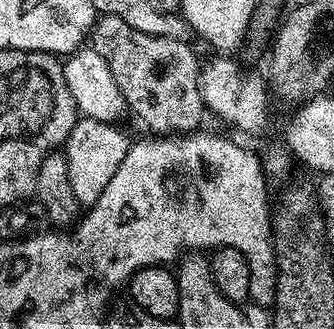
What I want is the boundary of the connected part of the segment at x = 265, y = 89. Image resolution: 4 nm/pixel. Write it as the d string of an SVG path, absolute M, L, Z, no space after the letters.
M215 56L212 62L204 61L199 72L199 87L203 105L211 110L223 122L244 130L247 134L259 134L267 126L267 117L271 114L272 95L264 75L243 71L231 56Z

